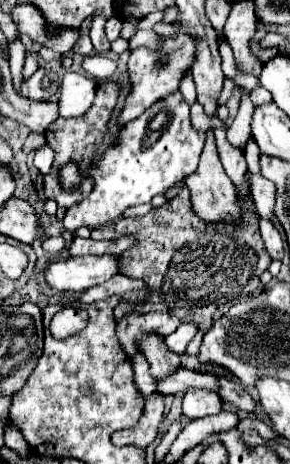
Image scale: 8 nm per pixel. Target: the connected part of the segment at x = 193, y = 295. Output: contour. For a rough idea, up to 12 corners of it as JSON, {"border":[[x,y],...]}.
{"border":[[189,189],[91,239],[135,237],[117,273],[201,333],[271,257],[257,215],[205,225]]}

